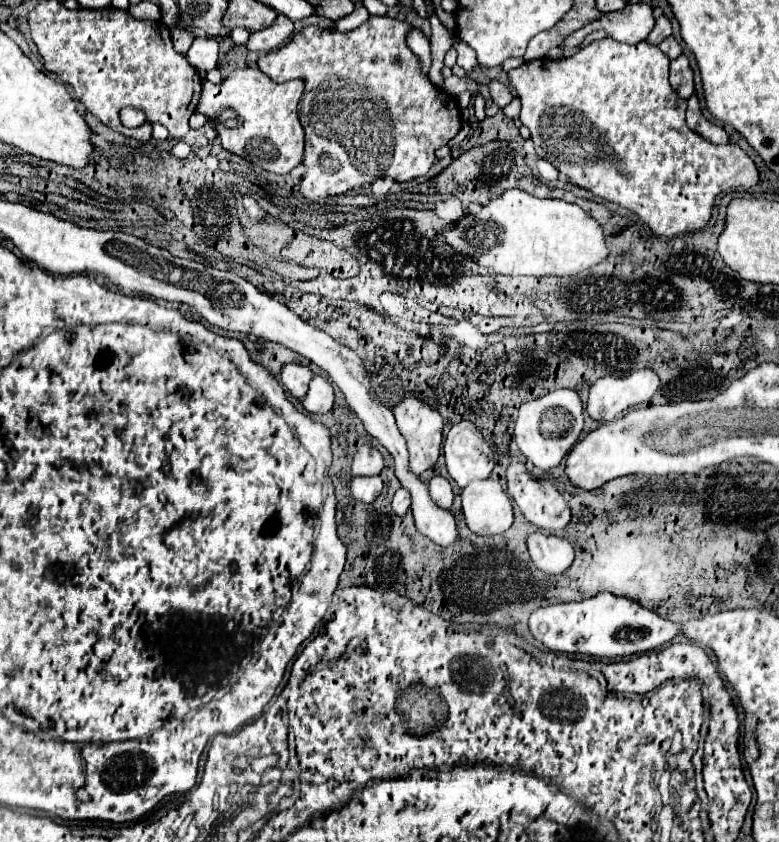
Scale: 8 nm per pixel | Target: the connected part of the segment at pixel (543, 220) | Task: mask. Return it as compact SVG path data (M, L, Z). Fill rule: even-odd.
M507 190L481 212L467 214L451 230L445 230L443 238L463 256L507 276L571 278L609 256L603 228L583 208L565 200L541 200L521 190Z

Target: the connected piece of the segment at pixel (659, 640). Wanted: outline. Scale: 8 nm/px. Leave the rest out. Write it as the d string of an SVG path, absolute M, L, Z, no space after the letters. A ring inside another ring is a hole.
M601 592L589 600L583 600L583 602L569 602L569 604L551 604L551 606L545 606L545 608L539 608L535 610L531 616L529 616L529 630L533 634L535 640L543 642L551 652L567 652L567 654L587 654L587 656L597 656L597 658L617 658L617 656L631 656L631 654L645 654L645 652L651 652L659 646L663 646L665 642L669 642L669 624L677 624L677 622L669 622L665 618L659 618L655 612L649 612L647 608L639 606L637 602L629 600L629 598L619 598L619 596L613 596L609 592Z

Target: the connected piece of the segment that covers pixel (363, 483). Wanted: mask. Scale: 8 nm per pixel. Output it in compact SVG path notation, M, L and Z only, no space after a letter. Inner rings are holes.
M371 476L371 478L353 478L351 480L351 494L353 498L361 502L373 502L383 488L381 476Z

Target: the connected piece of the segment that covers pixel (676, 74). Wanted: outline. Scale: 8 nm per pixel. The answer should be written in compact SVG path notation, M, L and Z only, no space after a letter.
M683 54L671 62L669 82L681 98L689 98L693 94L693 70L689 68L689 60Z

